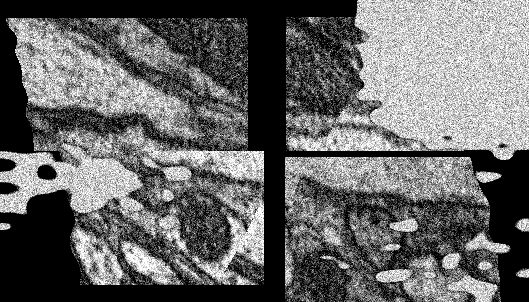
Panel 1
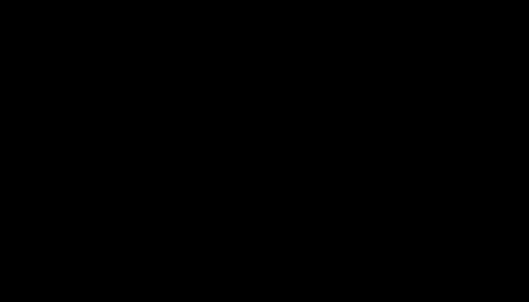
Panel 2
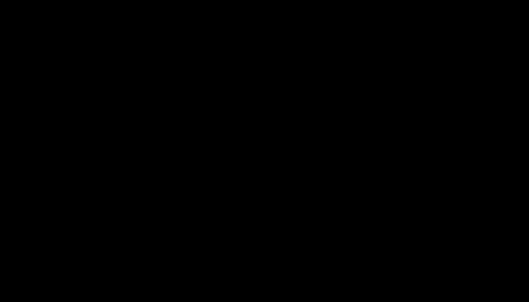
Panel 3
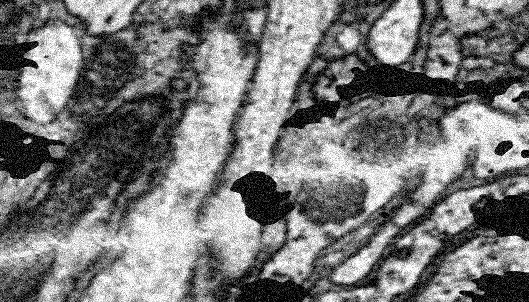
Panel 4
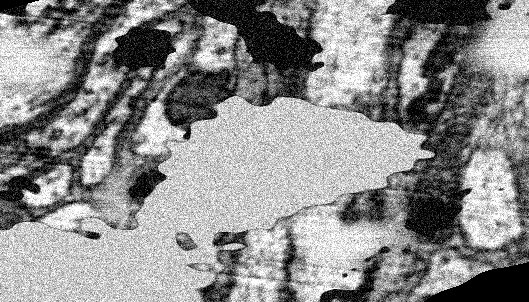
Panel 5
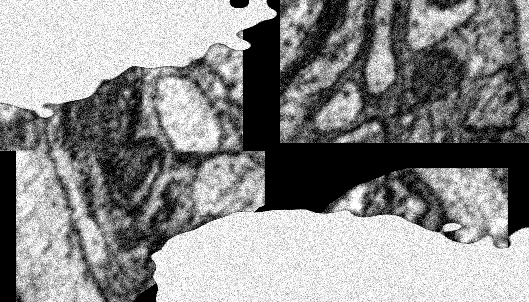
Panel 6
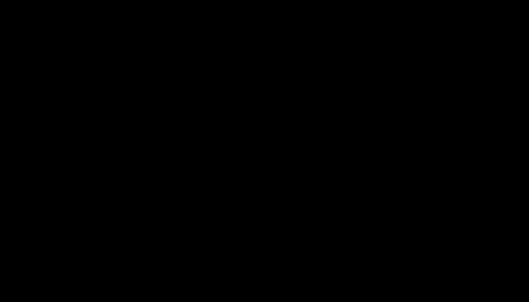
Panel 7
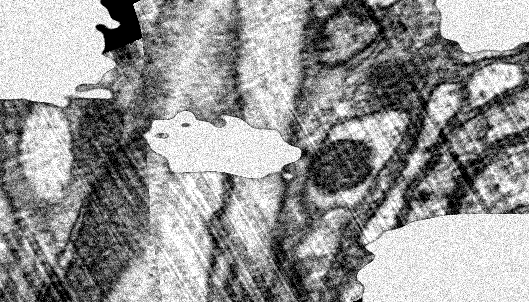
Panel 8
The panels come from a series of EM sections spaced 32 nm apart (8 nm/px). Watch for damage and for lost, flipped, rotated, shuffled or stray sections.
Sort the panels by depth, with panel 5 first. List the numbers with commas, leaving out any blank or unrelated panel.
5, 4, 8, 6, 1

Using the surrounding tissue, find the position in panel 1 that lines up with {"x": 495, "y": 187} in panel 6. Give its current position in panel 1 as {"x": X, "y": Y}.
{"x": 114, "y": 138}

